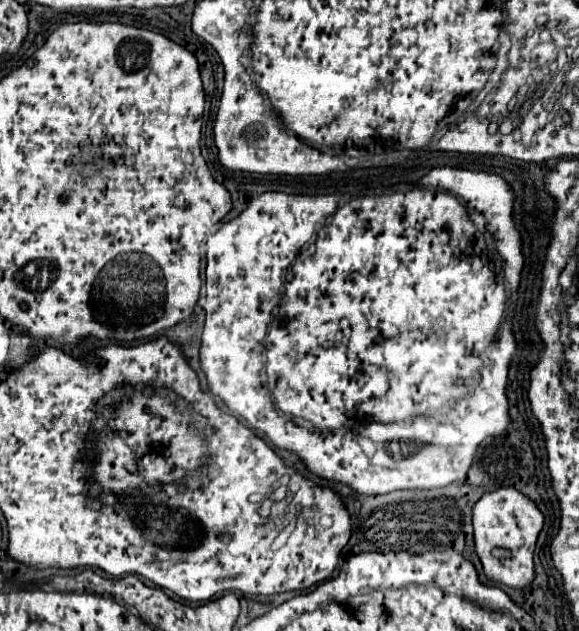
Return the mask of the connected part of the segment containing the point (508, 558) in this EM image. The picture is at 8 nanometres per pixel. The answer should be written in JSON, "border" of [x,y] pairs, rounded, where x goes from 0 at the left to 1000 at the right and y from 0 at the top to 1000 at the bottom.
{"border":[[[888,772],[836,781],[819,800],[819,857],[839,914],[877,930],[912,930],[922,918],[922,864],[936,832],[929,803]]]}

